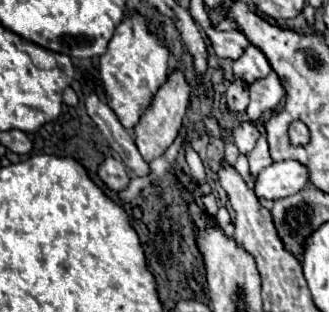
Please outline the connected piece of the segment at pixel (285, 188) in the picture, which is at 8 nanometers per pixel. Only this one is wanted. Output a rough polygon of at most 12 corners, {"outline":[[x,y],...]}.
{"outline":[[273,162],[255,176],[259,200],[279,200],[309,184],[305,166]]}

